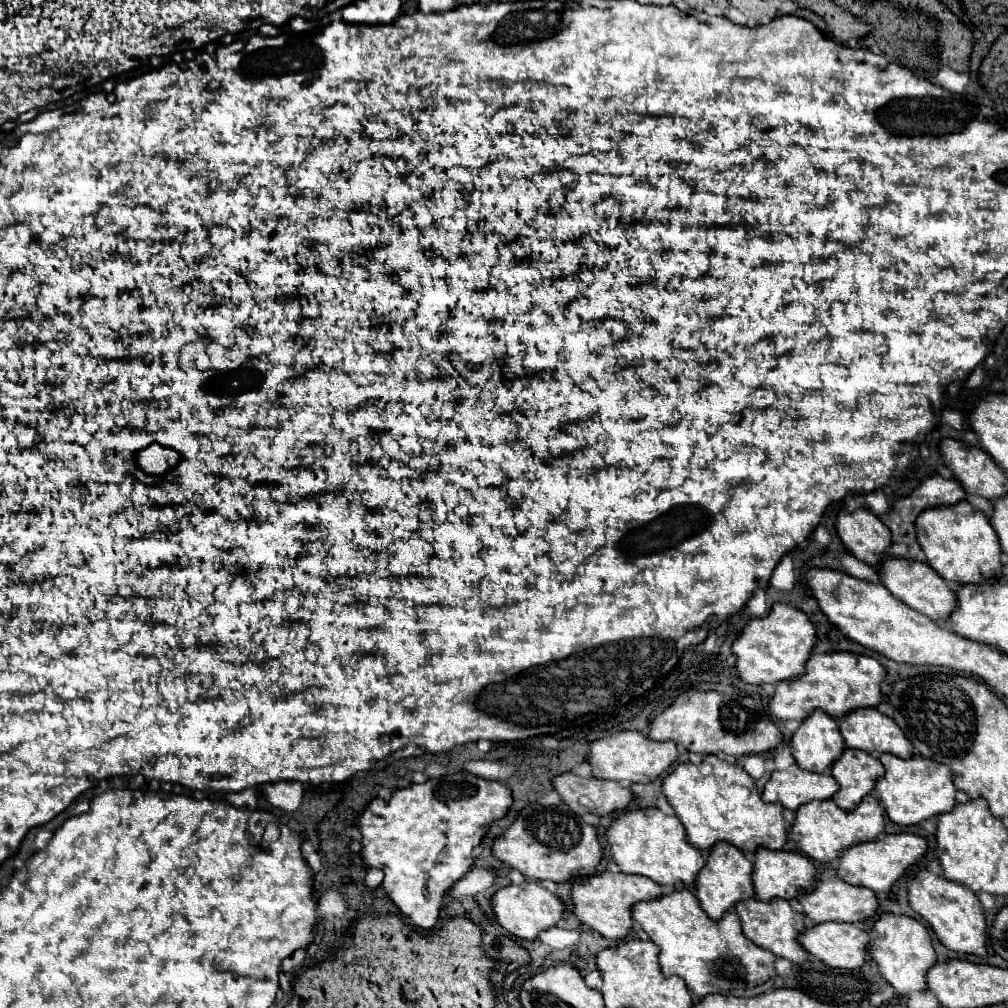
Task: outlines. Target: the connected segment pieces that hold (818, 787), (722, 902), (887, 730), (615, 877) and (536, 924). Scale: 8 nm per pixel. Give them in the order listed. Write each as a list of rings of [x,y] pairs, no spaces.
[[[791,765],[785,771],[773,771],[763,789],[763,801],[781,803],[787,809],[797,811],[803,803],[813,799],[831,799],[837,791],[837,783],[827,773],[811,773]]]
[[[715,843],[713,849],[709,849],[707,859],[705,859],[705,867],[697,873],[695,877],[695,897],[699,899],[701,909],[711,917],[711,919],[721,919],[721,915],[729,909],[733,909],[733,905],[737,901],[749,899],[753,897],[753,883],[751,883],[751,869],[753,863],[731,843]]]
[[[875,707],[853,709],[839,721],[839,731],[845,745],[867,753],[893,753],[901,759],[913,755],[913,745],[893,719],[879,713]]]
[[[603,871],[591,877],[581,877],[571,885],[573,915],[587,927],[599,931],[607,939],[623,939],[631,929],[631,905],[637,901],[649,901],[661,895],[661,887],[647,877]]]
[[[525,881],[521,885],[511,883],[511,885],[495,891],[491,897],[491,911],[497,919],[497,923],[503,929],[507,929],[511,935],[521,937],[521,939],[535,939],[539,931],[557,925],[557,921],[561,919],[563,903],[553,893],[549,893],[545,887],[541,887],[539,883]]]

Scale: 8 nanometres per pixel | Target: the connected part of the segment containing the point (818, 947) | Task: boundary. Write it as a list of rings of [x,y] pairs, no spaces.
[[[821,923],[799,935],[799,945],[835,969],[857,969],[865,963],[869,933],[857,925]]]

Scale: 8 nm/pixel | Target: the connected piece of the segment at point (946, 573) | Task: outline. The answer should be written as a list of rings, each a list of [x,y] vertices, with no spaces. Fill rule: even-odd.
[[[959,501],[953,507],[943,505],[921,511],[915,521],[915,531],[927,563],[953,585],[989,583],[1001,571],[1001,549],[997,533],[993,531],[989,519],[967,501]]]

